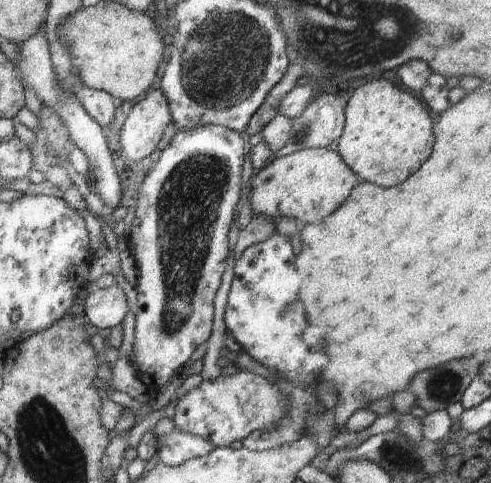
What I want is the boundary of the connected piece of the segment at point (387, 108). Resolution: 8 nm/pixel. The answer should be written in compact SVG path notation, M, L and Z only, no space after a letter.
M378 74L354 90L346 104L345 125L337 141L337 153L361 181L390 188L406 182L430 158L435 136L424 104Z

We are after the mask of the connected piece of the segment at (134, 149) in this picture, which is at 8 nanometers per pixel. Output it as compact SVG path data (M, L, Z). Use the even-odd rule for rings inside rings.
M156 89L136 102L120 130L123 157L140 161L157 152L158 142L165 129L172 123L168 100L164 92Z

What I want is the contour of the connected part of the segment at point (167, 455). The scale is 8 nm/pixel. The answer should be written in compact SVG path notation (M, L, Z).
M174 427L170 434L166 434L160 442L158 450L159 463L164 466L180 466L192 460L192 458L208 456L214 450L210 440L192 436L188 432L182 432Z

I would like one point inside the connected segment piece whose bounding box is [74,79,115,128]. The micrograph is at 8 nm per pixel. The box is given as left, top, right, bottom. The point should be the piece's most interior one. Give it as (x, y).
(99, 104)

